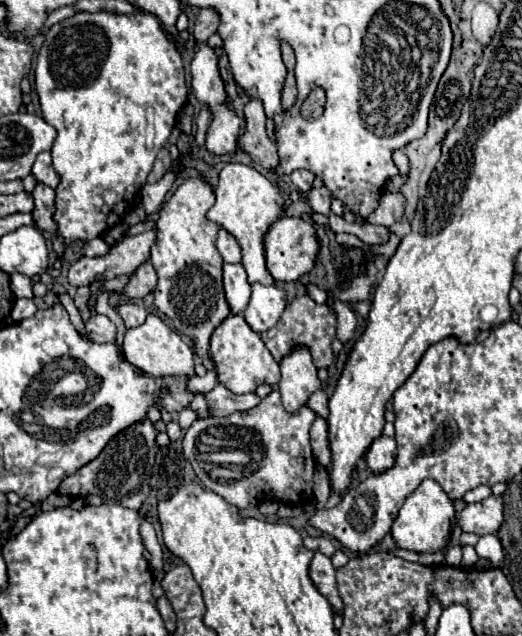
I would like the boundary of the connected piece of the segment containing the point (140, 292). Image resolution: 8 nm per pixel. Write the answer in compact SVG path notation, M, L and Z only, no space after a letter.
M144 262L142 266L138 266L138 270L130 276L128 284L118 294L124 294L126 298L136 300L136 298L144 298L154 288L156 288L156 270L150 262Z

